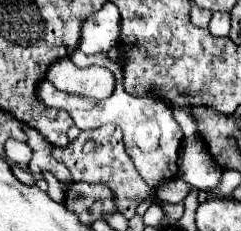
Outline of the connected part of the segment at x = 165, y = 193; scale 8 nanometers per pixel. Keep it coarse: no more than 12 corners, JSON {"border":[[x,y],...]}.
{"border":[[173,178],[157,186],[161,200],[183,202],[193,186]]}

